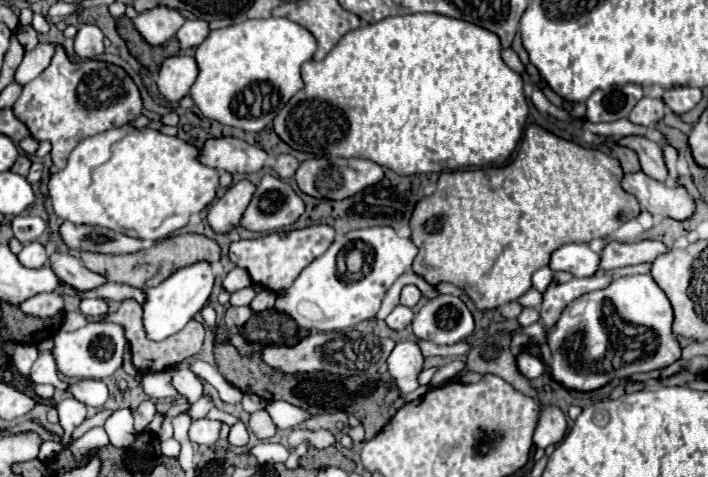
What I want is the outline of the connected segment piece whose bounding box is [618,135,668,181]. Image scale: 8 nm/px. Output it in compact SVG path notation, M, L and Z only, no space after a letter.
M628 135L628 137L618 139L618 145L630 147L630 149L634 149L634 151L638 153L642 171L644 171L648 177L658 179L658 181L666 181L668 171L666 171L664 157L662 157L662 149L660 149L658 143L654 143L654 141L646 139L646 137Z

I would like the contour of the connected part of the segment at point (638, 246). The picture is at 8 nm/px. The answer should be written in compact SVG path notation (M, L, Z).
M612 241L602 251L600 269L610 271L610 269L618 269L618 267L628 267L628 265L652 263L658 255L662 255L666 251L668 251L666 245L660 241L638 241L638 243Z

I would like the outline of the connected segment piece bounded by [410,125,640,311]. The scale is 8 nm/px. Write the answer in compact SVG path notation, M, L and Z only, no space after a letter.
M530 125L526 131L524 131L524 137L522 137L522 143L520 143L520 149L516 153L516 157L512 159L510 165L504 165L504 167L490 167L490 169L462 169L462 171L444 171L440 175L440 181L438 181L438 189L434 195L422 199L414 213L412 213L412 219L410 219L410 227L412 227L412 241L414 245L420 249L416 259L414 259L414 273L422 275L430 285L438 285L438 283L452 283L456 287L460 287L476 305L476 309L480 311L492 311L504 303L510 303L510 301L516 301L518 297L522 297L530 287L532 287L532 273L540 267L546 267L548 265L548 259L550 255L560 247L560 245L566 245L566 243L588 243L592 239L600 239L600 237L608 237L610 233L614 233L620 223L626 219L626 215L632 219L640 213L640 203L636 201L636 197L628 195L622 185L620 185L620 177L624 177L622 173L622 167L620 167L620 161L612 155L606 155L604 151L600 149L588 149L588 147L580 147L572 141L566 141L566 139L560 139L552 133L548 133L546 129L538 127L538 125Z

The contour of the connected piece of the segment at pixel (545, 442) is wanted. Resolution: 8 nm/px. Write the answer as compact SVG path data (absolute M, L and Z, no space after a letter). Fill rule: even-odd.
M544 407L534 433L536 447L546 449L548 445L558 445L564 439L566 429L568 429L566 417L558 407Z

